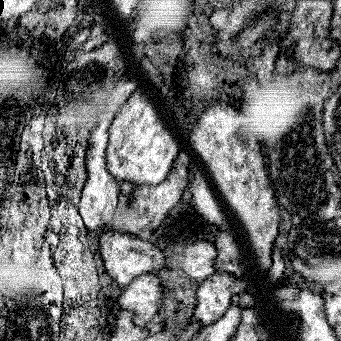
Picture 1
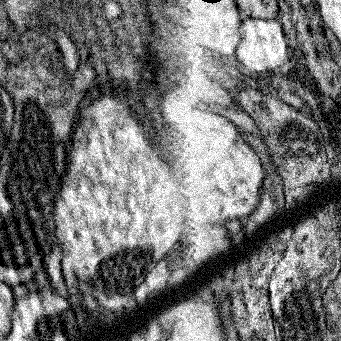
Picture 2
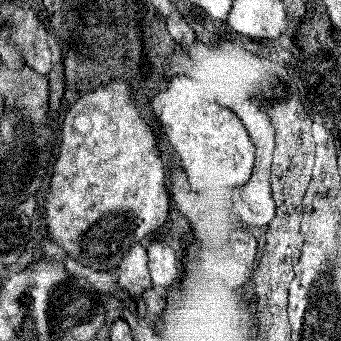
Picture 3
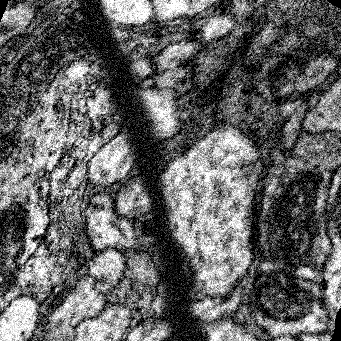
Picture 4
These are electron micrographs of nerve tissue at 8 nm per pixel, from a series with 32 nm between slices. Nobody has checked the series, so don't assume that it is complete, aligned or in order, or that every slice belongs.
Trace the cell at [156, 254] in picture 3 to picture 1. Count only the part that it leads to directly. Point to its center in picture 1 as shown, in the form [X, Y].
[199, 257]

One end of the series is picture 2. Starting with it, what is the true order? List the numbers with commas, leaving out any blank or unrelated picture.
2, 1, 4, 3

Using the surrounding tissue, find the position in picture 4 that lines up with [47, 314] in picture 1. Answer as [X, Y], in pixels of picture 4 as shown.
[20, 247]

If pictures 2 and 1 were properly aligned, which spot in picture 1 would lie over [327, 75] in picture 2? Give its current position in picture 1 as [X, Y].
[56, 22]

